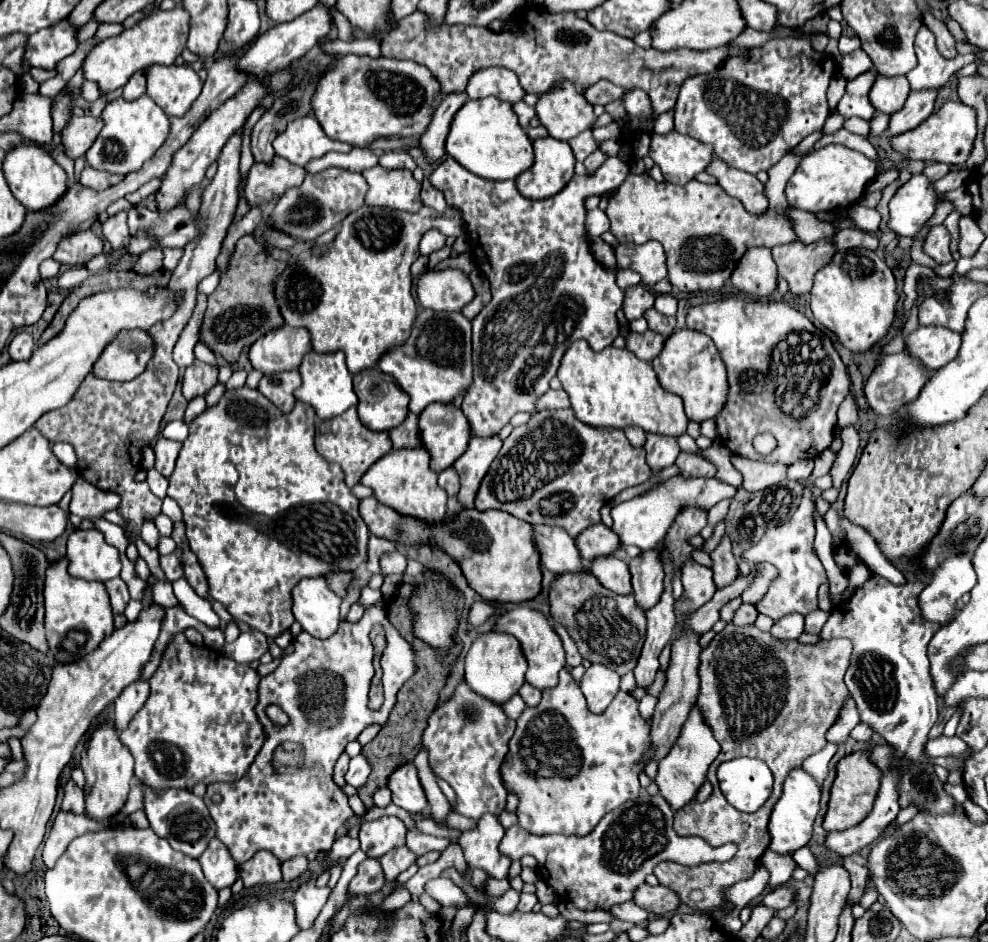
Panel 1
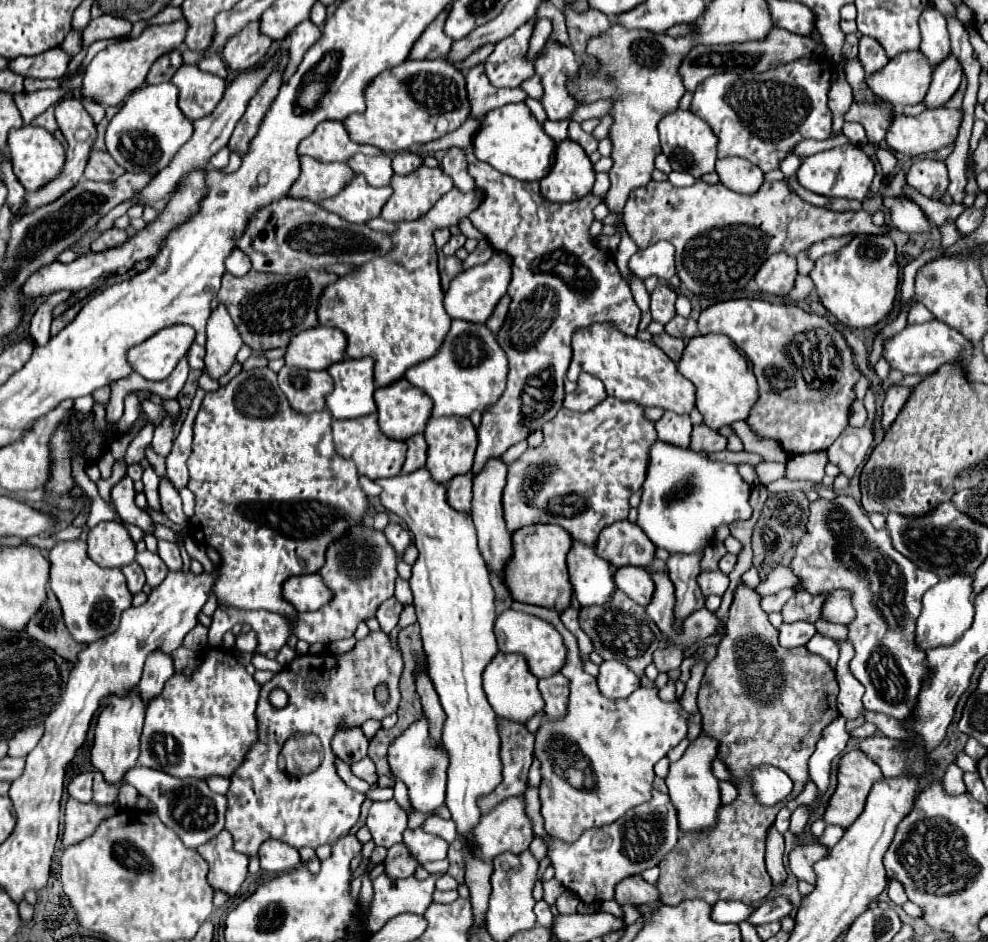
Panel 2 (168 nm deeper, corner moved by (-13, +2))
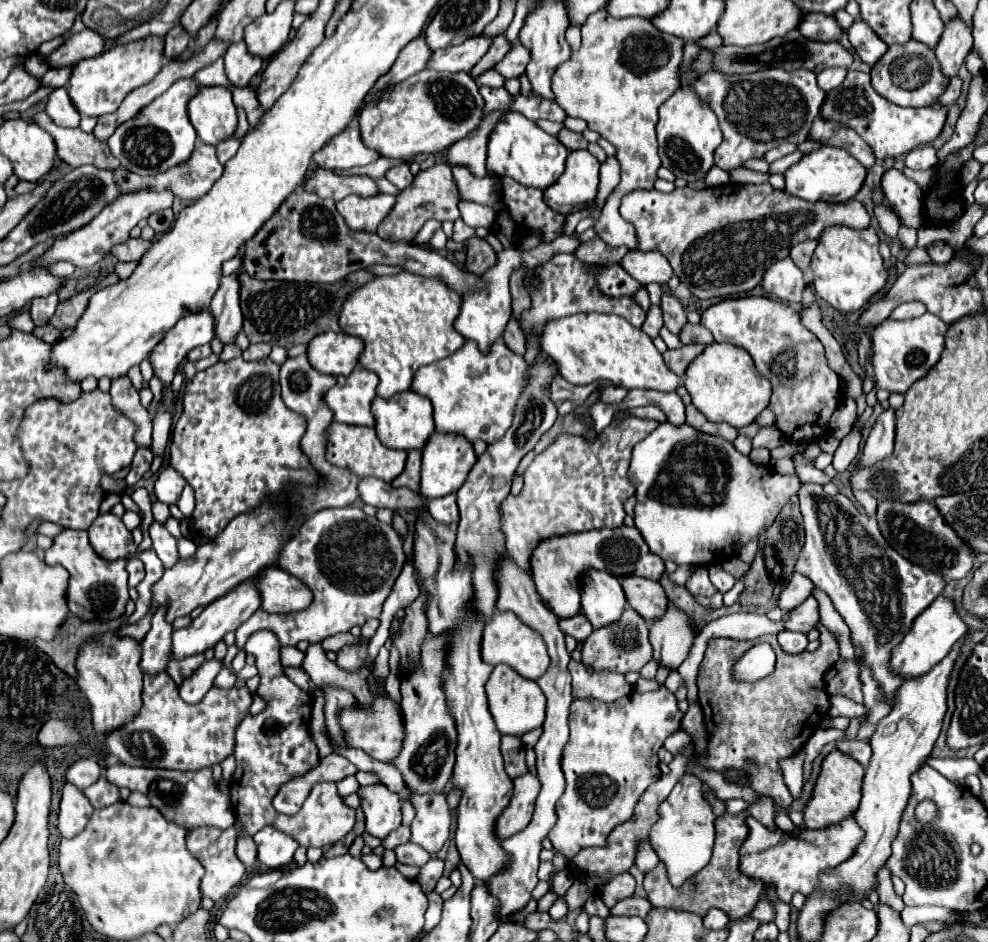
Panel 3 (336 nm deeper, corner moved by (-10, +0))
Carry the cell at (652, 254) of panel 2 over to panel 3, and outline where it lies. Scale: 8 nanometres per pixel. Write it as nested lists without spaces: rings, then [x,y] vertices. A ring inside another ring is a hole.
[[[628,252],[620,264],[642,286],[650,282],[666,284],[672,278],[672,268],[660,252]]]

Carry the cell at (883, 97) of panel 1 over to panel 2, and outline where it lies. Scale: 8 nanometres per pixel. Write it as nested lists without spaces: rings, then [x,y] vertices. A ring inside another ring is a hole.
[[[903,52],[869,76],[869,88],[885,102],[903,108],[923,102],[931,84],[933,66],[921,52]]]

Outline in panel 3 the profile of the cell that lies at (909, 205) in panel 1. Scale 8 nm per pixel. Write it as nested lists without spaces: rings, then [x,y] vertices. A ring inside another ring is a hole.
[[[922,146],[922,148],[914,148],[906,156],[904,164],[912,170],[928,170],[928,168],[934,168],[938,164],[938,156],[936,156],[936,150],[932,146]]]

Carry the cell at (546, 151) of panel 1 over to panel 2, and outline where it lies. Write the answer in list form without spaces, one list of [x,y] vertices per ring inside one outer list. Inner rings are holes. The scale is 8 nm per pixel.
[[[561,142],[551,172],[539,182],[541,194],[549,202],[573,202],[591,192],[595,184],[595,170],[581,146],[575,142]]]

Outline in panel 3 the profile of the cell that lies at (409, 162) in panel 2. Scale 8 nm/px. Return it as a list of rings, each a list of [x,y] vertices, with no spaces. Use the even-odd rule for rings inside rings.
[[[400,164],[400,166],[394,166],[394,168],[390,168],[388,172],[386,172],[386,178],[394,184],[394,186],[398,186],[400,190],[402,188],[406,188],[406,186],[410,186],[410,182],[412,182],[412,172],[410,172],[410,166],[408,164]]]

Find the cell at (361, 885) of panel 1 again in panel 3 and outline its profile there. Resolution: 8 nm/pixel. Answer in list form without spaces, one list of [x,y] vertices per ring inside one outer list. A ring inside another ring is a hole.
[[[410,842],[396,846],[394,852],[396,852],[398,862],[400,862],[400,864],[406,864],[406,866],[422,868],[422,866],[430,860],[430,854],[428,854],[424,848],[420,848],[418,844],[410,844]]]

